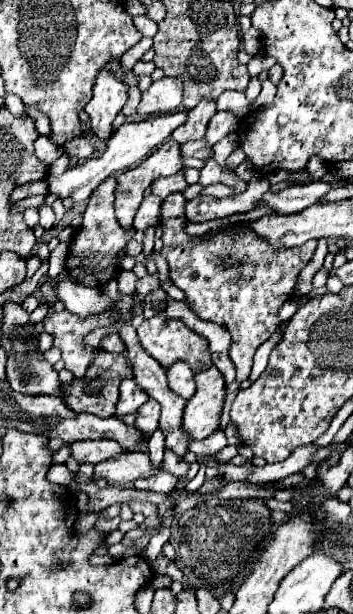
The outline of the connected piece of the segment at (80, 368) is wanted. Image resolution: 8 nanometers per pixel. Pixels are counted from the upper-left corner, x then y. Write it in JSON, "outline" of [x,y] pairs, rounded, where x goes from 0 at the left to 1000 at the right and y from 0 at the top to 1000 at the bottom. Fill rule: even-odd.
{"outline":[[[193,505],[153,508],[125,518],[125,537],[153,547],[153,564],[176,570],[176,586],[210,616],[238,612],[272,573],[266,567],[244,567],[232,560],[238,547],[249,547],[266,534],[306,534],[306,521],[317,521],[317,515],[283,515],[283,521],[227,521],[227,515],[204,515]]]}

